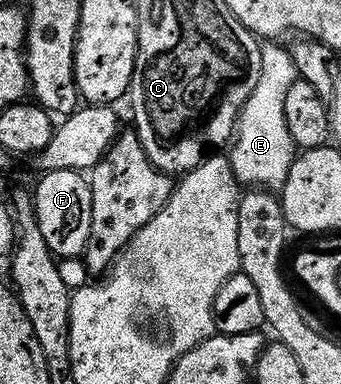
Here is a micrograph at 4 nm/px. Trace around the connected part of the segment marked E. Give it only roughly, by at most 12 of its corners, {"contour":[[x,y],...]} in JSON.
{"contour":[[261,43],[258,82],[240,108],[232,172],[283,189],[298,155],[286,127],[297,78],[284,44]]}

